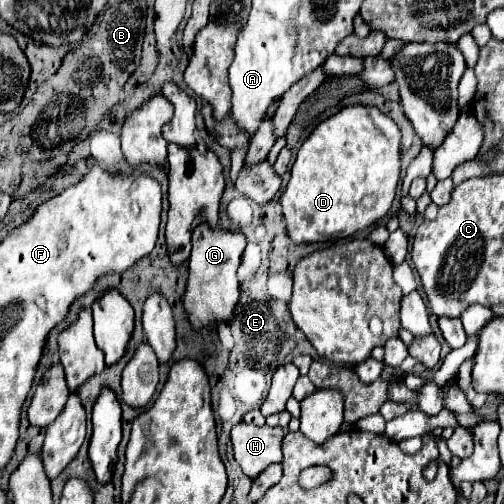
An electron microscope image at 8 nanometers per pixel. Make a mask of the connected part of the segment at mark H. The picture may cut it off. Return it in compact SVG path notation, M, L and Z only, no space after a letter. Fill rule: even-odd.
M236 424L232 428L232 448L242 472L256 478L266 466L282 462L282 438L282 428Z

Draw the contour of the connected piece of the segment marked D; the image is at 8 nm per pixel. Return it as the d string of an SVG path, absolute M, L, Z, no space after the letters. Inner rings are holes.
M346 106L338 114L320 122L296 154L290 182L280 198L288 226L288 236L296 244L322 242L334 236L352 236L376 224L388 214L400 180L400 128L376 106Z

